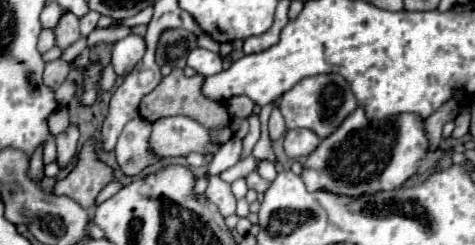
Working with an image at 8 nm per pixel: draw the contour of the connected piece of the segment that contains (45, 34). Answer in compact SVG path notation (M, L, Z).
M44 28L44 30L40 32L40 38L38 38L38 50L44 54L44 52L48 52L52 46L54 46L54 32L52 32L50 28Z

